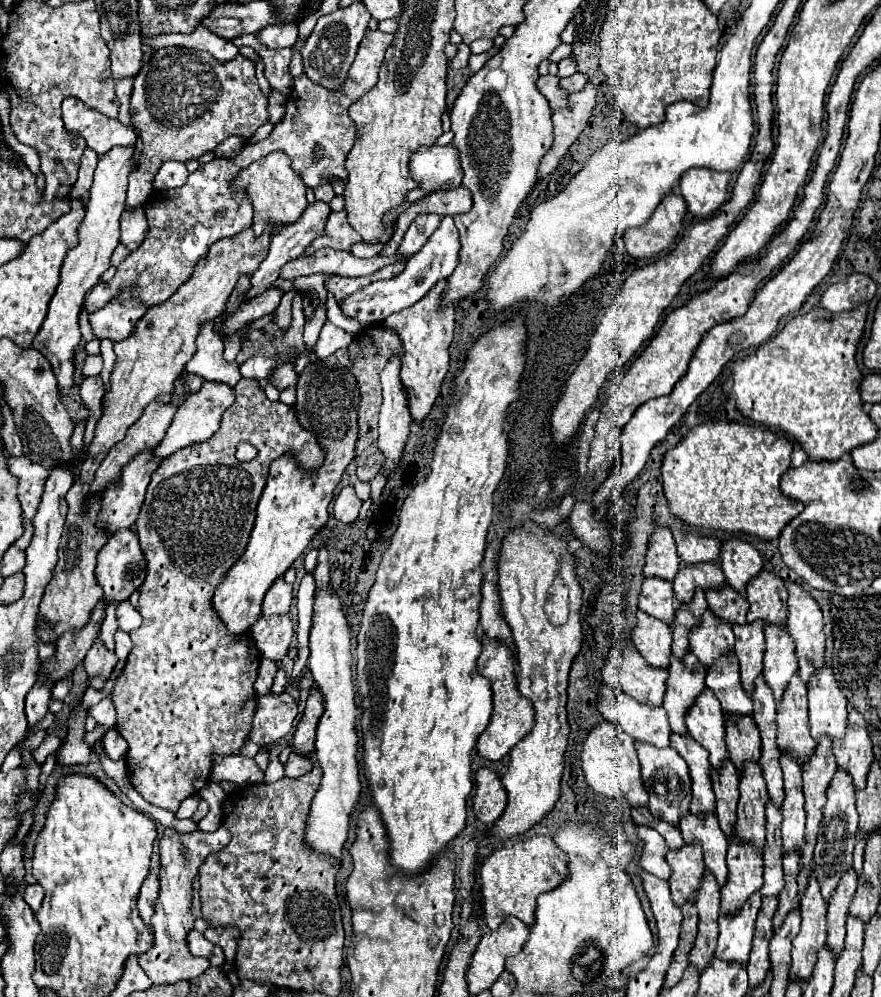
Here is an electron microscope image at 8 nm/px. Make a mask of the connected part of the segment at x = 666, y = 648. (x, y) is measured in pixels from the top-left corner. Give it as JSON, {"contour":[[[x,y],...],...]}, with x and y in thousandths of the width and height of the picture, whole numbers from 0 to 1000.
{"contour":[[[724,611],[722,615],[722,629],[717,631],[717,645],[729,655],[729,659],[742,669],[758,669],[760,665],[760,647],[763,647],[763,633],[758,625],[742,621]]]}

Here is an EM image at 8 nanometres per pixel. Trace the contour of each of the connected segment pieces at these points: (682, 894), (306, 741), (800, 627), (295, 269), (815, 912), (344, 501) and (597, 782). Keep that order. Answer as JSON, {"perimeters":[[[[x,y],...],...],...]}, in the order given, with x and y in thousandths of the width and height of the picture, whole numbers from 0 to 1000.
{"perimeters":[[[[779,846],[770,854],[758,854],[756,864],[760,868],[760,896],[770,910],[788,902],[788,896],[799,878],[797,850],[792,846]]],[[[354,691],[350,705],[347,705],[347,713],[343,717],[343,723],[338,725],[336,735],[334,735],[331,753],[336,757],[352,757],[356,753],[356,737],[359,737],[359,727],[361,727],[365,713],[368,713],[365,695]]],[[[892,583],[894,599],[894,631],[904,645],[904,659],[906,659],[906,675],[913,683],[926,671],[933,671],[935,663],[935,623],[933,611],[926,601],[913,593],[906,585]]],[[[363,250],[354,256],[341,256],[338,260],[331,260],[325,264],[318,272],[318,280],[334,282],[343,276],[356,276],[356,274],[377,274],[388,278],[413,278],[422,276],[431,268],[452,262],[449,256],[443,258],[422,258],[422,260],[406,260],[397,252],[381,252],[381,250]]],[[[924,876],[917,882],[917,890],[908,904],[910,912],[910,932],[901,940],[899,948],[899,982],[917,984],[926,966],[926,958],[938,944],[938,904],[933,902],[928,882]]],[[[390,488],[379,503],[379,521],[390,527],[402,525],[409,509],[411,509],[411,503],[404,498],[402,488]]],[[[692,723],[679,725],[663,741],[656,761],[658,761],[658,769],[663,773],[667,787],[677,795],[692,799],[692,793],[711,793],[711,803],[717,809],[736,807],[736,795],[733,795],[729,781],[726,781],[726,765],[722,759],[720,741],[715,737],[711,737],[706,733],[706,729],[701,729]]]]}

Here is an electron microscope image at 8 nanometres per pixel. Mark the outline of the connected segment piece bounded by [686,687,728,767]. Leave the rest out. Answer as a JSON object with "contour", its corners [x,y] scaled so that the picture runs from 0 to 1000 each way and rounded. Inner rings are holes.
{"contour":[[[804,689],[792,697],[792,705],[779,713],[779,731],[806,755],[806,765],[817,769],[826,757],[822,745],[822,717],[815,701],[810,701]]]}

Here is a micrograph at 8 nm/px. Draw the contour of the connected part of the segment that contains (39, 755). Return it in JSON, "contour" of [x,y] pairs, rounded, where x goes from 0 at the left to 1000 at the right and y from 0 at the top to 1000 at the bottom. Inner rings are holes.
{"contour":[[[54,735],[54,737],[52,737],[52,741],[48,743],[48,747],[39,753],[39,761],[43,761],[43,765],[48,765],[48,767],[50,767],[52,759],[54,759],[57,755],[61,755],[68,747],[70,747],[70,743],[68,743],[61,735]]]}

